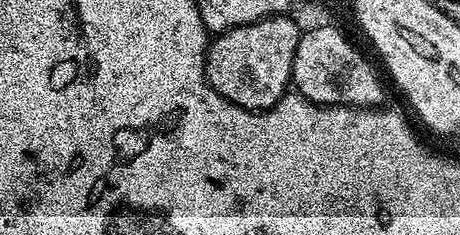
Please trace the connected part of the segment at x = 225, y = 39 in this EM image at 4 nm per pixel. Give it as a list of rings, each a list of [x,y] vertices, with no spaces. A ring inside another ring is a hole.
[[[294,16],[262,17],[252,25],[242,25],[218,34],[207,46],[205,75],[211,92],[229,99],[229,103],[242,109],[262,111],[274,107],[289,92],[293,55],[301,28]]]

